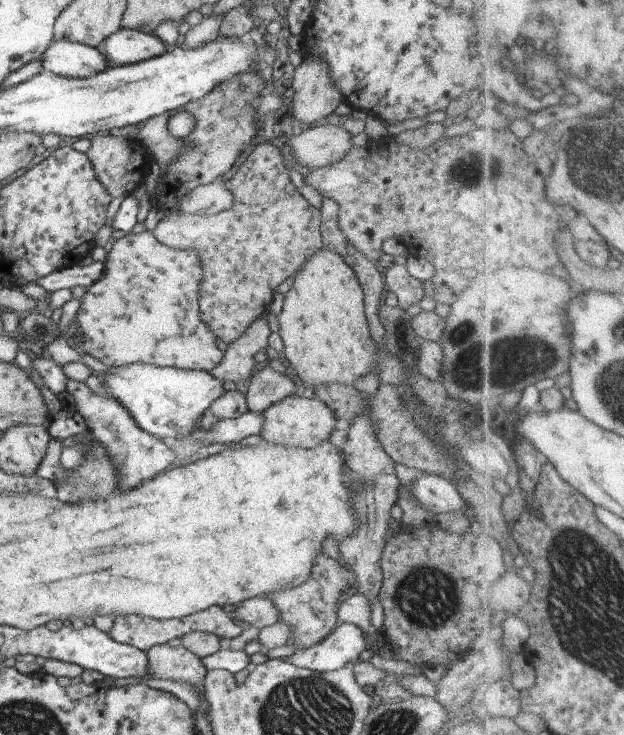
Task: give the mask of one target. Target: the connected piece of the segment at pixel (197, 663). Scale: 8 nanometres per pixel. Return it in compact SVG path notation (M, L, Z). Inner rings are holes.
M177 643L159 644L146 651L147 674L153 679L185 682L197 688L199 704L207 706L204 692L206 669L197 656Z

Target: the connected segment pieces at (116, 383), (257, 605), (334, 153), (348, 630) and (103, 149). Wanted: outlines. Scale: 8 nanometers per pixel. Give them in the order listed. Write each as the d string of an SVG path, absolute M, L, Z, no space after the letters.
M129 364L129 366L109 366L105 372L91 374L101 376L101 384L117 404L133 418L133 422L166 446L187 437L197 428L199 418L209 411L211 402L225 391L221 381L215 380L203 370L179 370L179 368L159 368L153 364Z
M249 598L241 604L228 608L229 616L234 621L243 622L253 628L261 629L279 621L279 612L275 610L273 602L267 602L265 598Z
M323 124L287 137L286 145L295 164L313 171L339 162L353 148L351 138L342 126Z
M339 624L321 642L305 650L297 650L283 661L317 674L333 672L346 663L353 662L365 649L363 634L362 630L353 624Z
M114 131L89 137L91 145L84 153L85 157L89 160L97 181L107 190L107 194L111 198L123 198L135 192L146 175L150 173L153 163L151 157L132 137L127 131Z

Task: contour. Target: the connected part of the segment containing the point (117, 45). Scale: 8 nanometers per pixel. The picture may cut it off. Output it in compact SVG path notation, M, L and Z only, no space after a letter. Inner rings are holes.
M120 29L107 36L98 49L111 67L140 62L167 50L165 44L153 33L147 34L136 29Z

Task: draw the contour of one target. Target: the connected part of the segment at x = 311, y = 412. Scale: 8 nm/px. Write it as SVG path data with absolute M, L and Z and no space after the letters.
M289 396L271 404L269 408L259 410L257 414L261 414L261 420L263 420L259 436L263 438L263 442L271 446L315 448L323 442L328 442L333 429L338 428L333 412L316 398Z

